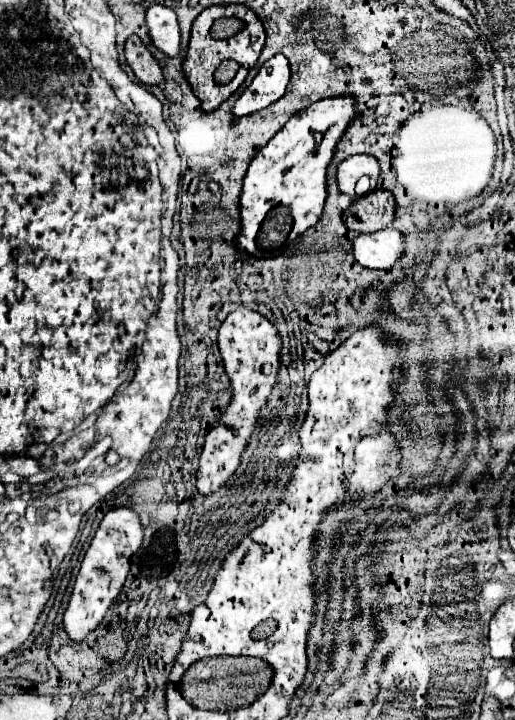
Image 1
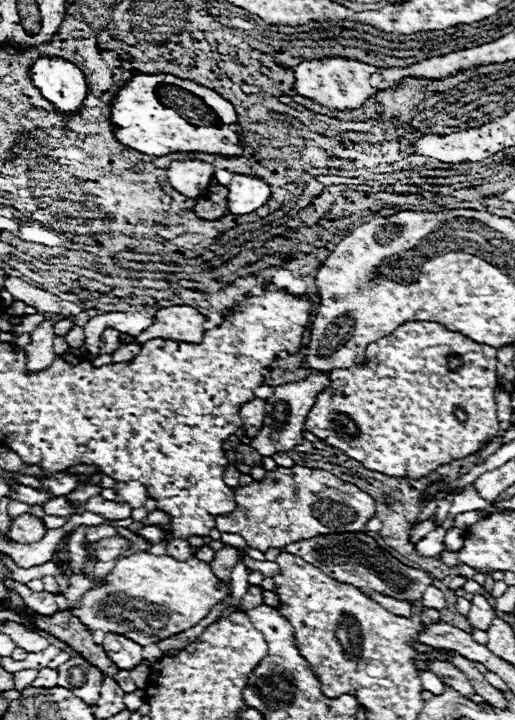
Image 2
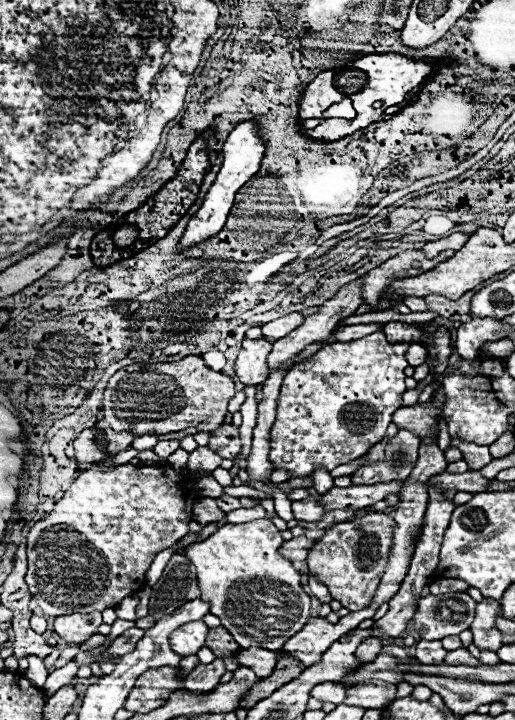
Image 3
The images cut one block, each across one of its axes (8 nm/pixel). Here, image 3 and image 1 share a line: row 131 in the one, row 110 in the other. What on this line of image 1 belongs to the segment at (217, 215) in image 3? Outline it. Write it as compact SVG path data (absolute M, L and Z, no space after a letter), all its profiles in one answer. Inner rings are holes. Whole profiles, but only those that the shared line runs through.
M276 54L260 68L258 76L236 100L232 112L236 116L246 116L270 106L272 102L284 96L288 82L290 82L290 64L284 54Z

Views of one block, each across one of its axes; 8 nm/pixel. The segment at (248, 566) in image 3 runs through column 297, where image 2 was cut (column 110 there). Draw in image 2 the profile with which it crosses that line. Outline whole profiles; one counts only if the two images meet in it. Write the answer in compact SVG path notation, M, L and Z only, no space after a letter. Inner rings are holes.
M136 552L118 558L116 566L92 584L78 606L70 606L60 594L56 594L56 604L60 610L74 614L92 632L102 630L106 634L120 634L146 646L196 626L208 614L212 604L230 594L230 586L218 590L216 582L218 578L212 574L210 564L194 556L188 560L176 560L172 556Z

